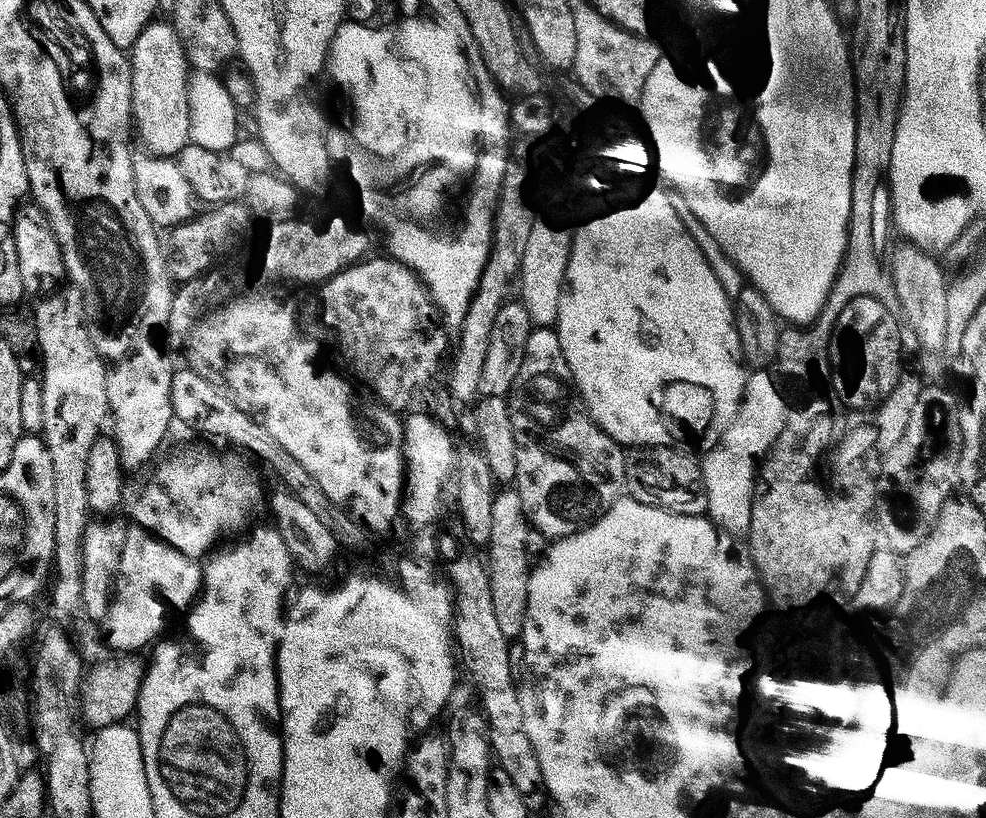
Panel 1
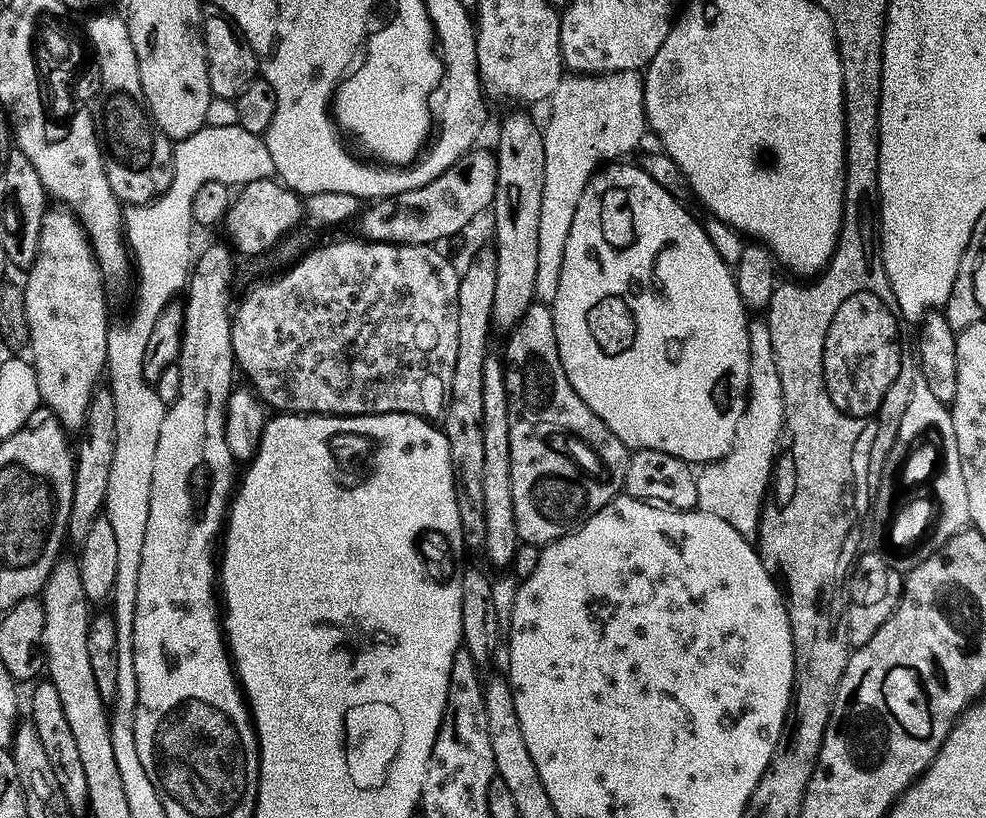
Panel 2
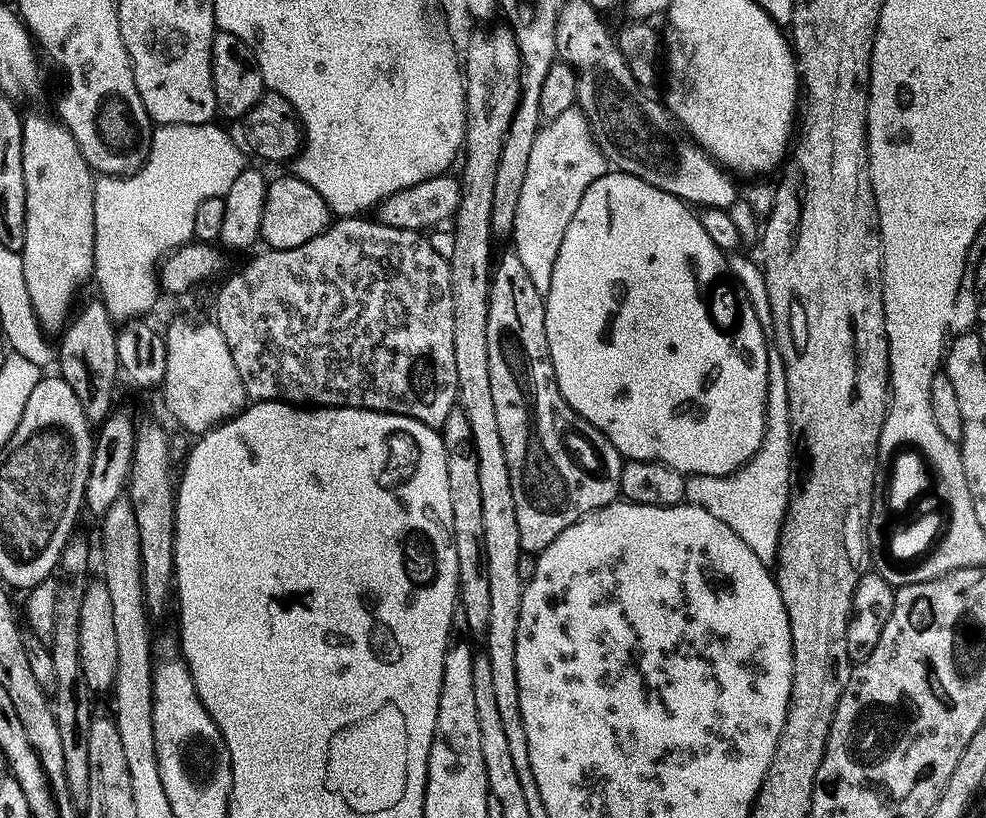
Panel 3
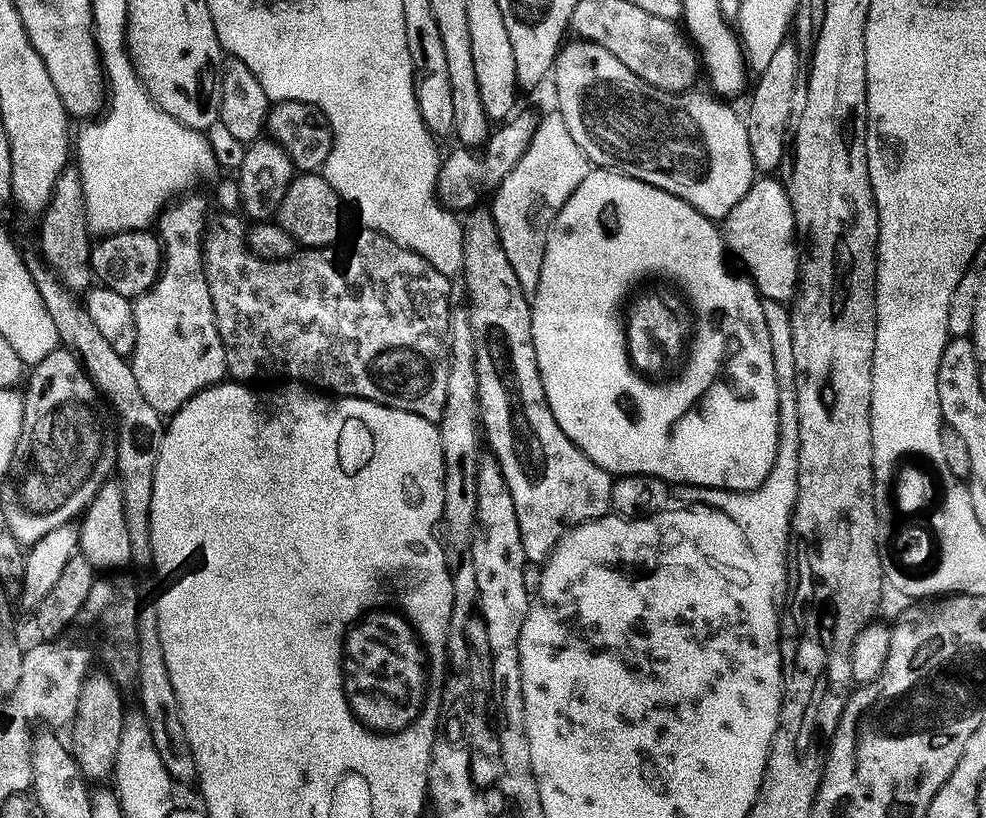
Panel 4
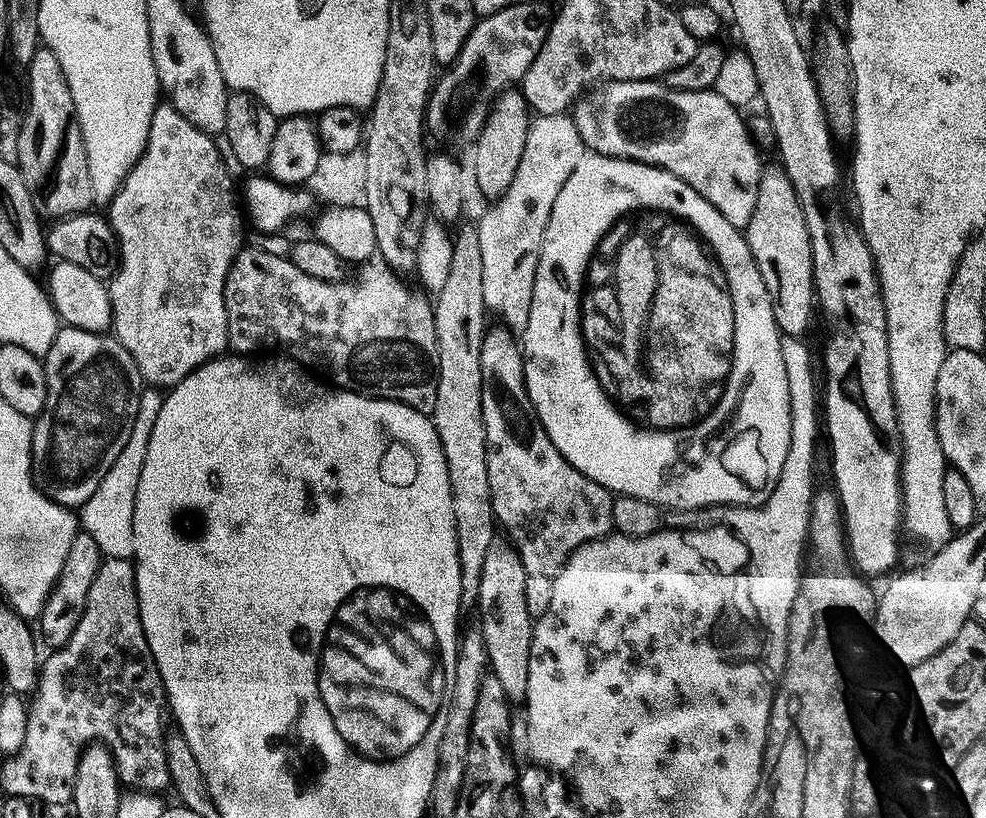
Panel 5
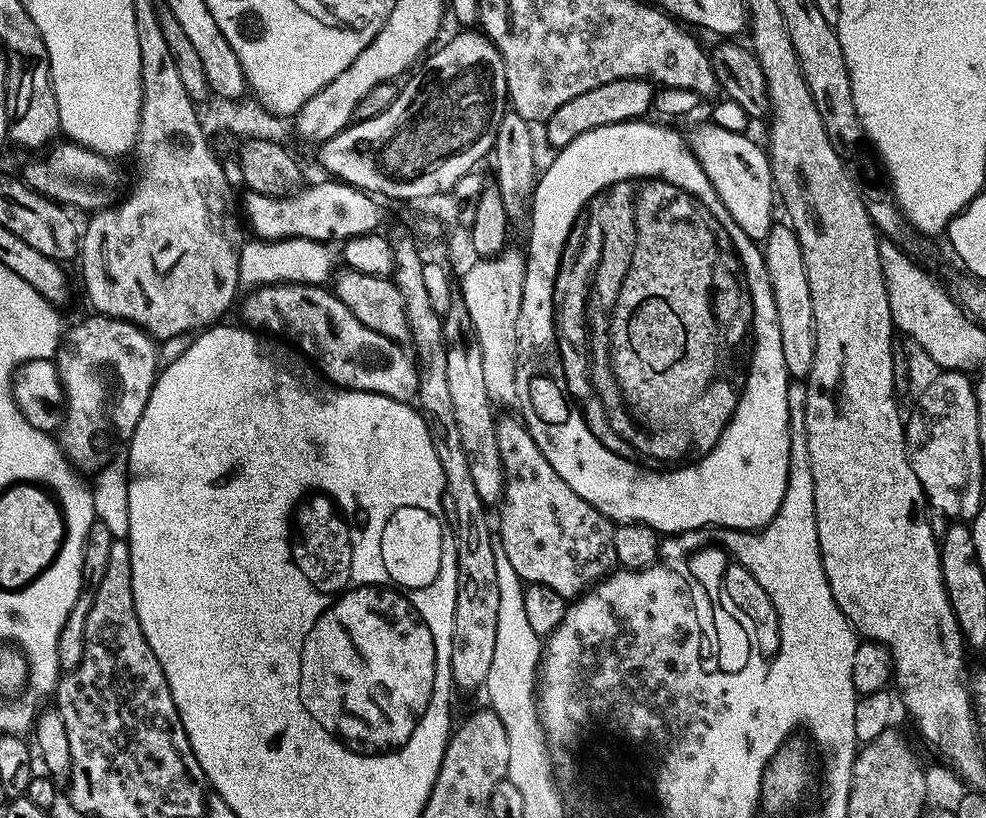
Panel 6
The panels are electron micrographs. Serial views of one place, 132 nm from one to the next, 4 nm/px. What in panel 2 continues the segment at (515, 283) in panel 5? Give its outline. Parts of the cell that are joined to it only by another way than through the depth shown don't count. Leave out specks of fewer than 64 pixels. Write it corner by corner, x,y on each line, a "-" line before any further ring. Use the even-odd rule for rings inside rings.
610,72
607,76
585,76
583,74
572,74
561,82
558,90
553,94
550,107
552,107
552,121
544,132
544,145
546,146
546,182
542,194
542,220
538,230
538,286
536,287
536,299
541,304
555,305
558,298
558,282
562,278
562,262
566,254
566,242
570,242
570,226
574,226
574,214
578,214
578,202
582,202
582,194
586,186
592,181
592,177
601,171
609,162
628,158
632,151
644,140
644,135
649,135
648,114
644,111
644,80
640,72

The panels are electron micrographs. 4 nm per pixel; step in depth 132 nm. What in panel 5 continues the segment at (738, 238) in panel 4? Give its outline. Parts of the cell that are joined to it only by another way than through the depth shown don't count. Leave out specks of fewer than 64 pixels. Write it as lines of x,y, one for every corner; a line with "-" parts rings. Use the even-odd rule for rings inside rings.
765,167
760,173
758,206
754,206
754,218
750,218
746,239
762,274
762,282
766,282
780,335
804,338
812,324
812,312
814,316
817,303
812,239
806,226
804,207
798,202
790,178
783,167
775,167

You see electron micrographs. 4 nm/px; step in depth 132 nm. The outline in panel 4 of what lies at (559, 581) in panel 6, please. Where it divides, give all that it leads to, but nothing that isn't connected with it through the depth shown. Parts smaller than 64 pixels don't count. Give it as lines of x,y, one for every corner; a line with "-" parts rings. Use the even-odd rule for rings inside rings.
480,206
467,217
464,230
464,270
462,280
468,283
468,296
472,299
470,315
472,317
472,329
476,335
476,369
478,370
478,390
480,391
480,418
482,432
486,437
486,444
490,447
491,455
495,456
500,464
502,474
506,474
506,486
510,486
510,495
514,498
514,506
518,509
518,527
522,530
522,546
526,550
526,558
529,564
545,565
552,556
552,552
560,544
560,539
568,532
572,532
578,526
600,520
603,516
612,512
612,485
614,478
602,466
598,466
590,458
586,458
584,451
558,426
558,418
554,418
554,410
550,410
550,402
546,398
546,390
542,386
542,374
538,370
538,354
534,350
534,326
532,325
532,305
530,298
522,290
522,282
518,280
518,274
514,272
514,266
510,264
510,258
506,256
506,250
502,244
502,238
498,234
498,226
491,211
487,207

